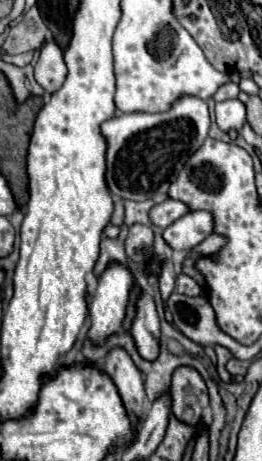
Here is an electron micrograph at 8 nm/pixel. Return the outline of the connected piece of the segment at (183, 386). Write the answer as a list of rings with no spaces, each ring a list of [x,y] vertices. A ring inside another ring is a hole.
[[[177,368],[171,380],[171,400],[173,400],[173,414],[197,426],[201,420],[203,408],[209,404],[207,386],[201,374],[195,368]]]

